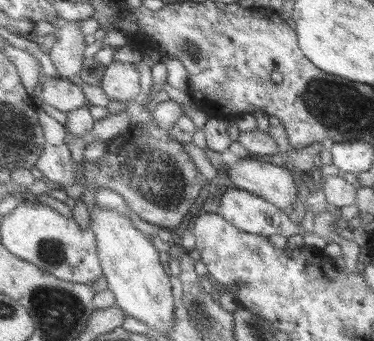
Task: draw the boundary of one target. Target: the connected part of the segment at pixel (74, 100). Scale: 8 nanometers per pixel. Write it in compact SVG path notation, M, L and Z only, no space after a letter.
M44 78L44 83L40 89L42 95L38 99L46 101L50 107L66 114L86 107L86 103L88 103L84 89L72 81L67 81L67 79Z

